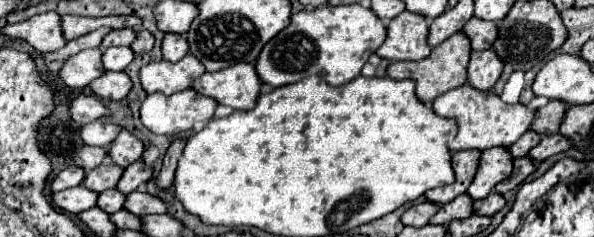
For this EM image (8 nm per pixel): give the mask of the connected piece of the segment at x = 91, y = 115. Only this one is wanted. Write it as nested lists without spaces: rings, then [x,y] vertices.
[[[77,96],[71,104],[71,118],[77,124],[89,124],[109,116],[109,108],[97,96]]]

